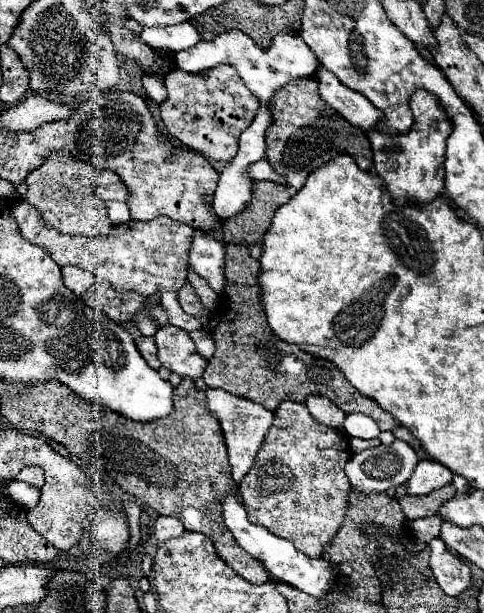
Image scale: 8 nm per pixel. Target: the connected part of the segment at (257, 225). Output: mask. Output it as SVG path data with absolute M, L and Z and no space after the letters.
M255 181L251 191L251 201L245 211L227 219L223 225L223 241L225 243L239 243L239 245L253 245L259 243L269 229L271 217L277 207L291 199L291 191L273 181Z

